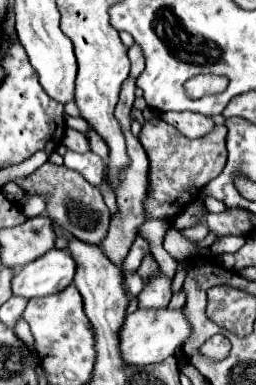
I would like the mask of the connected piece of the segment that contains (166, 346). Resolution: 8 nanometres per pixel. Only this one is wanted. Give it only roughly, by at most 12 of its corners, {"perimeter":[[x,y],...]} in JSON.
{"perimeter":[[137,309],[119,329],[125,365],[167,359],[191,335],[183,311]]}

